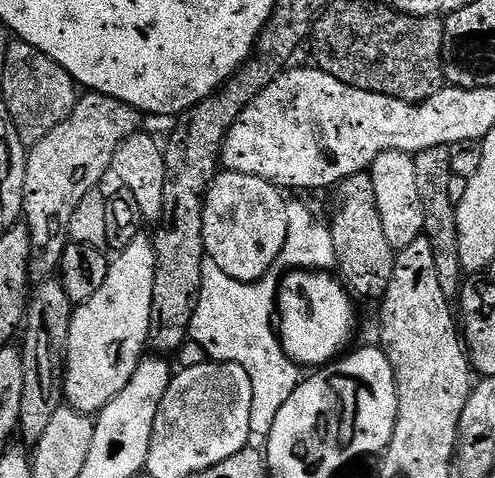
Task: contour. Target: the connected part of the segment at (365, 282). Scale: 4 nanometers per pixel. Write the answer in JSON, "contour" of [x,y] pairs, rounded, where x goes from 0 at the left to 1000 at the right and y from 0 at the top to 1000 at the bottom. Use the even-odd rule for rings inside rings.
{"contour":[[[729,362],[699,370],[677,393],[675,406],[681,441],[679,452],[667,458],[667,481],[675,504],[679,559],[693,590],[721,619],[727,615],[754,630],[766,628],[788,596],[804,527],[792,519],[788,504],[780,504],[772,454],[764,454],[764,412],[756,412],[749,364]]]}

